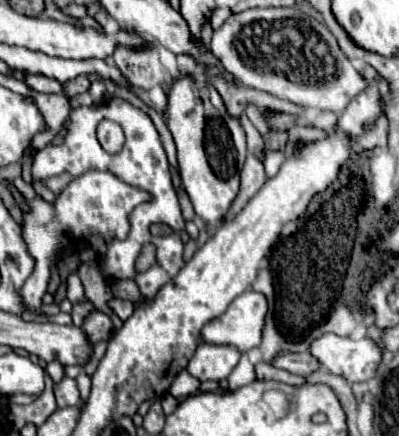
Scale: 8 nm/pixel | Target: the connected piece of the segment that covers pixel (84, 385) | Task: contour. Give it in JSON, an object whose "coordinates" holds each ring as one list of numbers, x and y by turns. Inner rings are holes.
{"coordinates":[[81,374,81,376,77,376,77,384,79,384,79,392,81,392,81,406,83,406,91,392,91,378,87,374]]}

